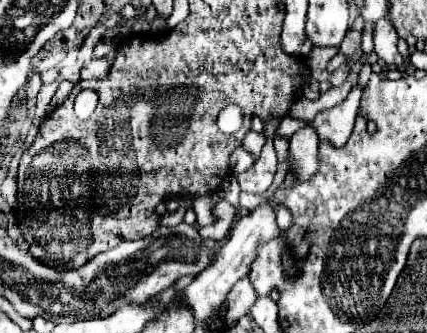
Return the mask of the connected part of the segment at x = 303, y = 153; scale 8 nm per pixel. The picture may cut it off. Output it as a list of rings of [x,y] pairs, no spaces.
[[[305,125],[291,137],[289,169],[295,169],[295,177],[311,177],[311,173],[319,169],[317,147],[319,137],[311,125]]]

